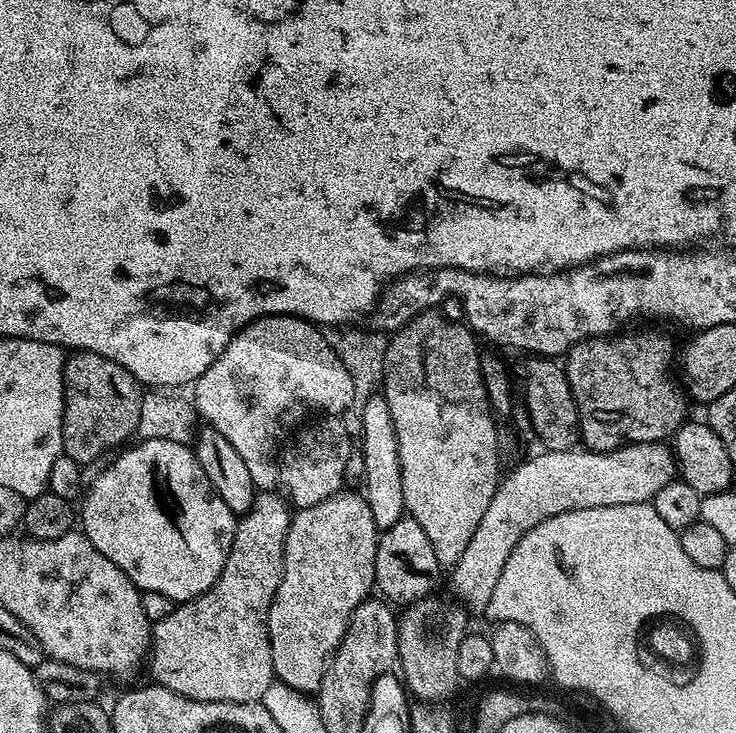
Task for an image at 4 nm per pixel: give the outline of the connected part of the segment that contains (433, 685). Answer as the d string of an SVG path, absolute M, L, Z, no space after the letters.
M433 594L426 600L409 604L398 620L398 672L407 691L420 702L444 702L462 684L458 674L458 646L469 631L468 616L459 603L439 600Z

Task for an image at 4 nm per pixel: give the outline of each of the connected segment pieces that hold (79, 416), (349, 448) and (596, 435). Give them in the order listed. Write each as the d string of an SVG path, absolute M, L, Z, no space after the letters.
M73 351L64 362L63 455L74 458L74 462L78 462L81 466L88 466L99 456L106 455L111 448L119 449L125 442L131 441L138 426L144 395L142 385L132 377L130 370L118 366L118 362L114 362L111 358L102 358L93 352Z
M340 418L317 419L312 422L317 424L301 427L291 437L292 445L283 449L278 460L278 484L281 489L284 487L283 495L293 505L296 503L297 509L314 506L345 487L344 471L348 468L348 459L354 456L354 440L348 437L348 428L342 421Z
M627 332L607 338L584 340L566 354L568 385L576 403L582 444L589 452L612 452L626 444L667 441L685 423L687 417L684 415L688 412L689 401L681 385L679 388L672 381L671 338L660 332Z

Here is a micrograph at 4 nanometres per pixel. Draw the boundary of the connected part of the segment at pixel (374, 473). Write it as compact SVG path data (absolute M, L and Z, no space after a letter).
M383 394L372 396L360 412L360 424L364 433L358 436L358 456L364 459L364 488L362 495L374 514L377 529L394 526L406 513L402 498L402 466L398 462L398 438L394 434L394 418Z

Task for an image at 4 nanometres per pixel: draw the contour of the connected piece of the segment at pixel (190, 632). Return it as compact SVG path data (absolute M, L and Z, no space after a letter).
M272 490L261 491L250 511L239 517L226 566L222 566L222 574L218 574L215 582L201 596L177 603L175 610L162 618L162 622L152 624L152 646L146 668L152 671L156 679L153 681L159 687L169 688L191 700L235 704L263 701L266 690L274 682L268 641L268 611L276 599L284 573L284 547L290 519L289 505L276 494Z

